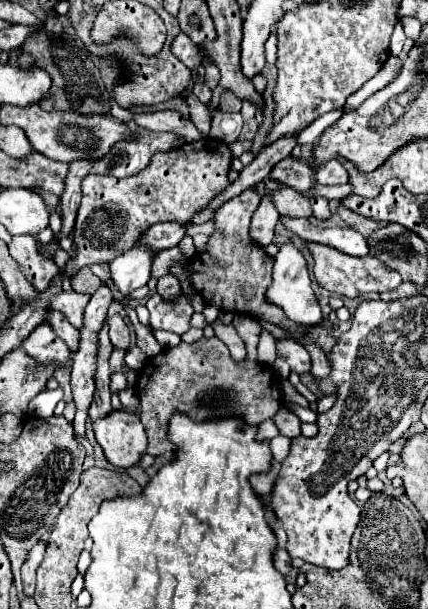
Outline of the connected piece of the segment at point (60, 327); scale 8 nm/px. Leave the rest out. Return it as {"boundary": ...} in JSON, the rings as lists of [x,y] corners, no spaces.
{"boundary":[[[51,311],[47,321],[53,325],[55,333],[67,343],[71,355],[75,355],[75,349],[79,349],[79,329],[75,329],[59,311]]]}

